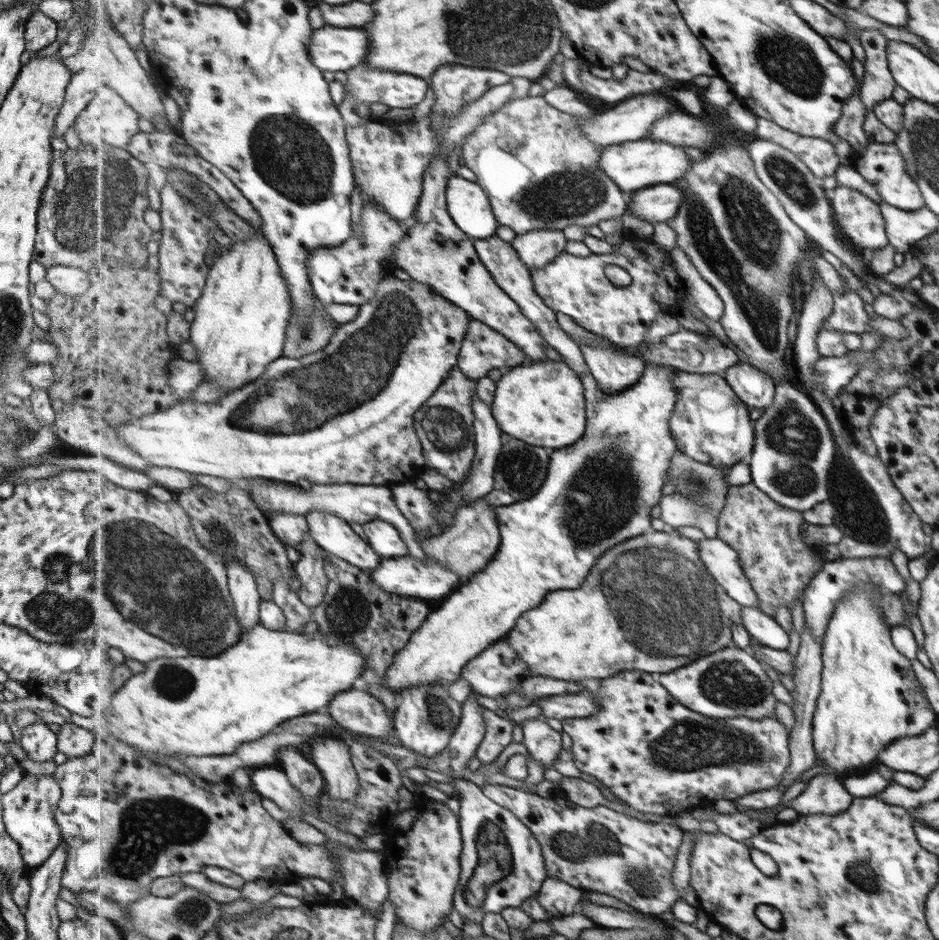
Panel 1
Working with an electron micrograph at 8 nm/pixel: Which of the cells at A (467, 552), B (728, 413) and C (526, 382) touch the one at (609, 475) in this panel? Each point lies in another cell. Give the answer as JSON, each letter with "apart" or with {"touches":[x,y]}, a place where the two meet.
{"A":{"touches":[498,547]},"B":{"touches":[673,410]},"C":{"touches":[578,440]}}

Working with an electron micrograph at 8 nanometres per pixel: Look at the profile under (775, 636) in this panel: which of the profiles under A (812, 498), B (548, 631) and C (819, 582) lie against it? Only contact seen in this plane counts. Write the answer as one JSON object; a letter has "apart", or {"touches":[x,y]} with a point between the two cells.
{"A":"apart","B":{"touches":[741,616]},"C":"apart"}

